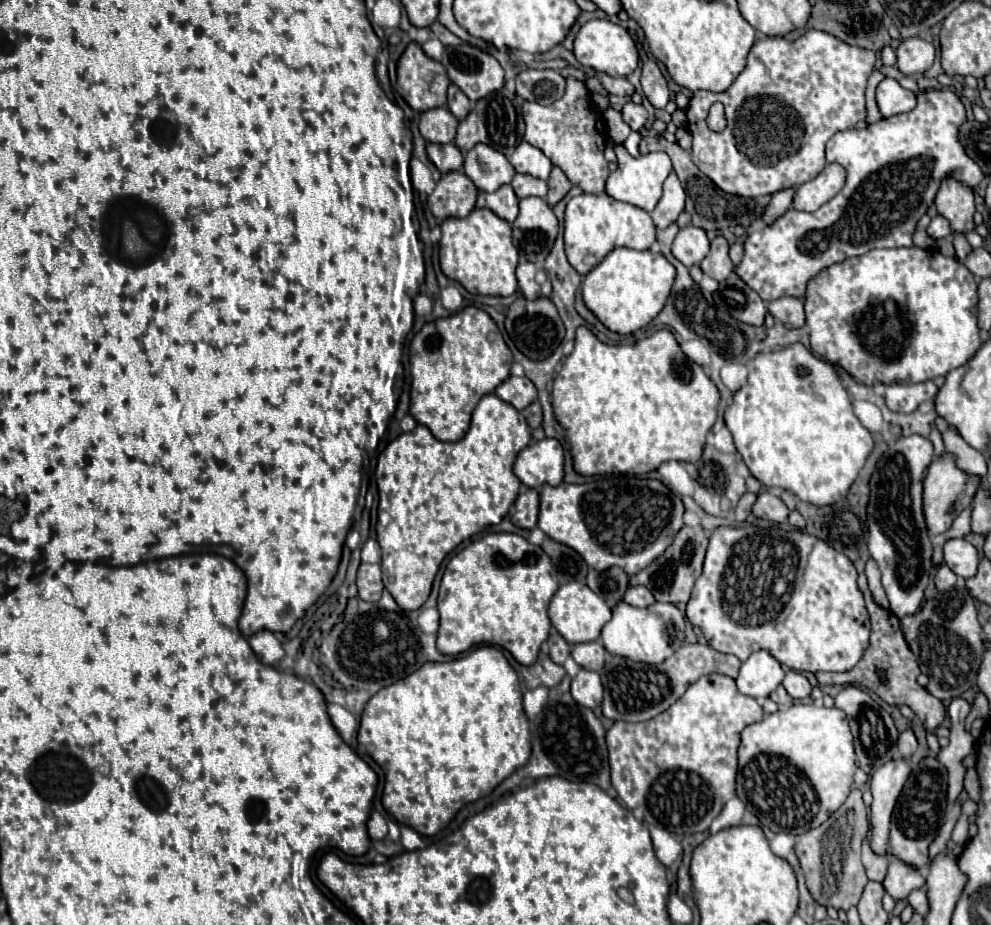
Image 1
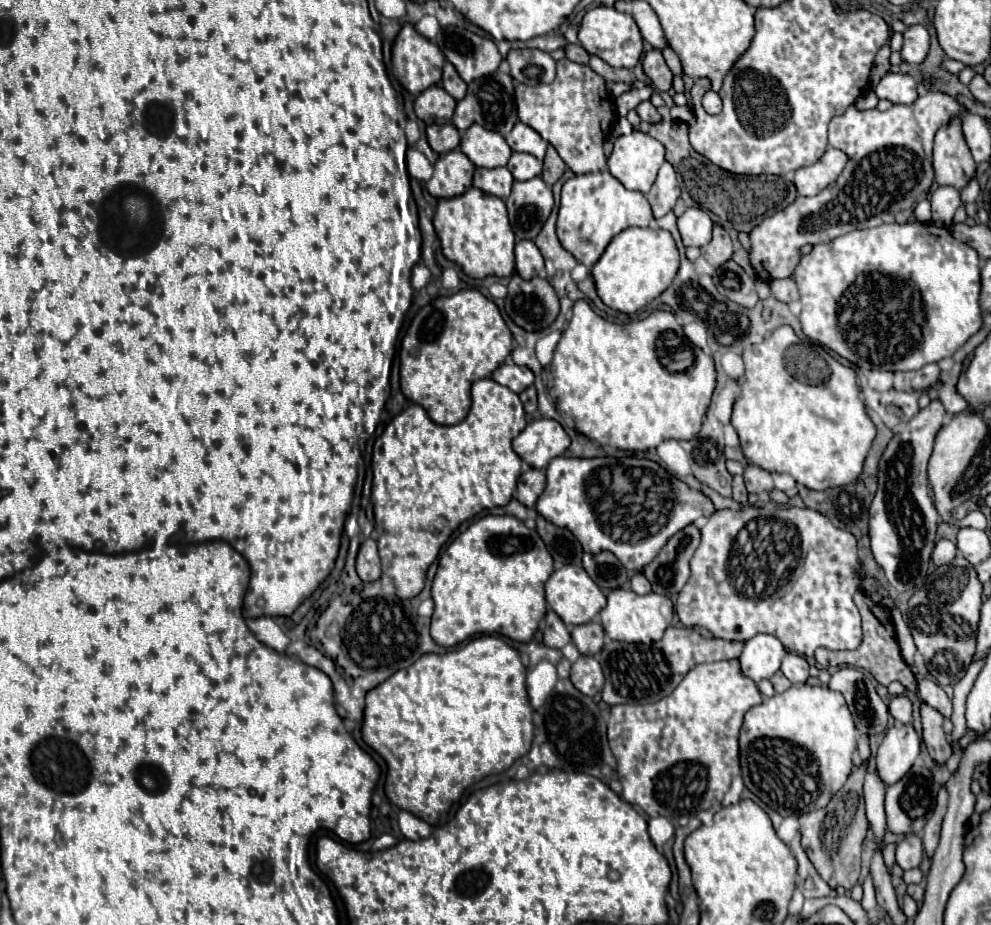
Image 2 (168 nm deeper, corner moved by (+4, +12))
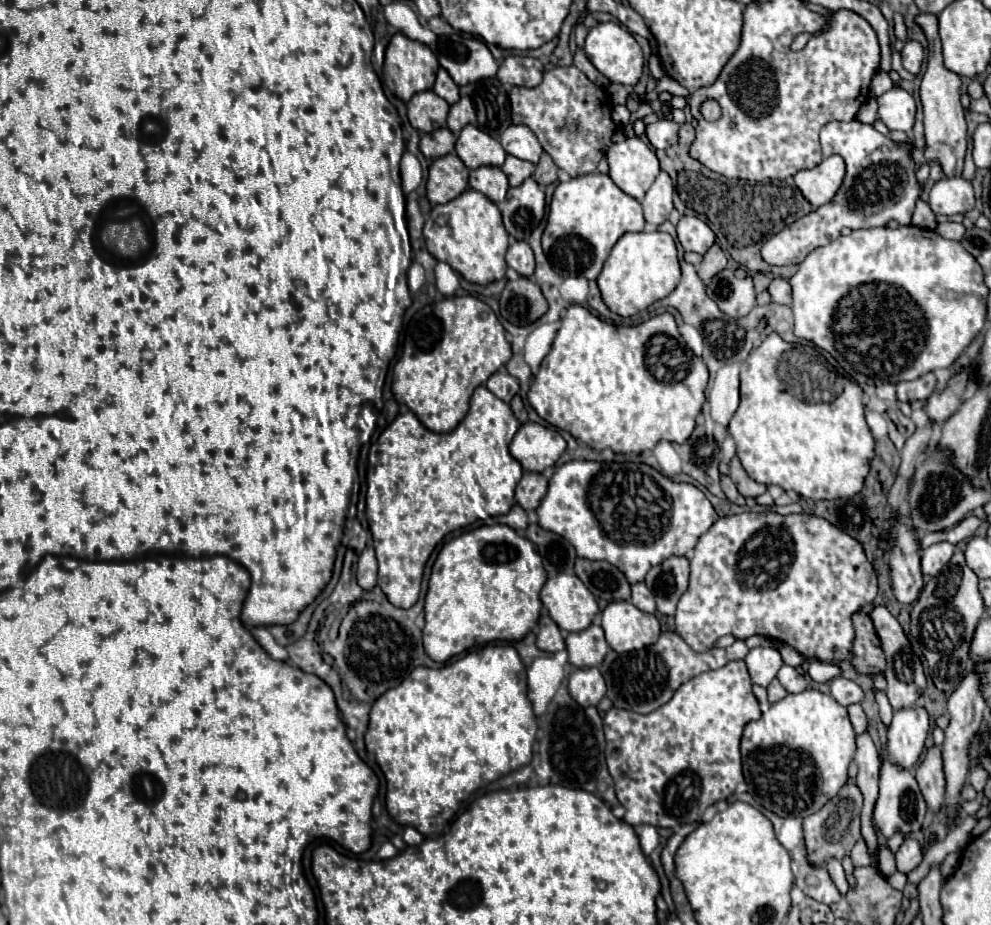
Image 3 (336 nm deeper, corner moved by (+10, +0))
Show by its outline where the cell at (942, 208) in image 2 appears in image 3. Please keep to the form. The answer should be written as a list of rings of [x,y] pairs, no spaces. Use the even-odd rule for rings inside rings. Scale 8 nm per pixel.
[[[942,178],[930,190],[928,204],[936,216],[954,216],[964,214],[974,208],[974,190],[972,184],[964,178]]]

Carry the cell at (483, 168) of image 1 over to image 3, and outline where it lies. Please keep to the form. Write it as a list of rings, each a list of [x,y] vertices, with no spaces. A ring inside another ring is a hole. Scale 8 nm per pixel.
[[[466,126],[456,140],[456,154],[466,168],[474,170],[480,166],[500,168],[506,160],[506,152],[498,140],[490,138],[486,132]]]

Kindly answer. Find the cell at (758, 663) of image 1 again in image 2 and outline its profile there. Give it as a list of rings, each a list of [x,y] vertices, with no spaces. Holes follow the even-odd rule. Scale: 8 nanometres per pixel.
[[[756,634],[744,646],[740,656],[742,674],[760,682],[762,678],[772,678],[780,670],[780,662],[788,650],[772,634]]]

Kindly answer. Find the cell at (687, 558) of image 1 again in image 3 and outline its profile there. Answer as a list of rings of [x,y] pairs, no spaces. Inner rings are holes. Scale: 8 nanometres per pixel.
[[[670,556],[648,572],[646,586],[654,594],[656,608],[662,614],[674,614],[680,596],[688,590],[688,572],[690,568],[686,556]]]

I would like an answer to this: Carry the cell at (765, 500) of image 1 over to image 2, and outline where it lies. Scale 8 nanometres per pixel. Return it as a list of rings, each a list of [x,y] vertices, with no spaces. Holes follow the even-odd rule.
[[[748,464],[746,470],[744,470],[744,480],[746,480],[746,488],[748,492],[770,492],[774,488],[774,482],[772,482],[772,474],[754,466],[754,464]]]

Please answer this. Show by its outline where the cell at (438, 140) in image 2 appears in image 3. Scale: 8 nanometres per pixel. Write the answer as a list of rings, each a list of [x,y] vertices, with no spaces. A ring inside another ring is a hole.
[[[442,128],[442,130],[434,130],[430,134],[424,134],[420,138],[420,150],[426,158],[440,158],[440,156],[446,156],[454,150],[454,144],[456,144],[456,136],[450,134],[448,128]]]

